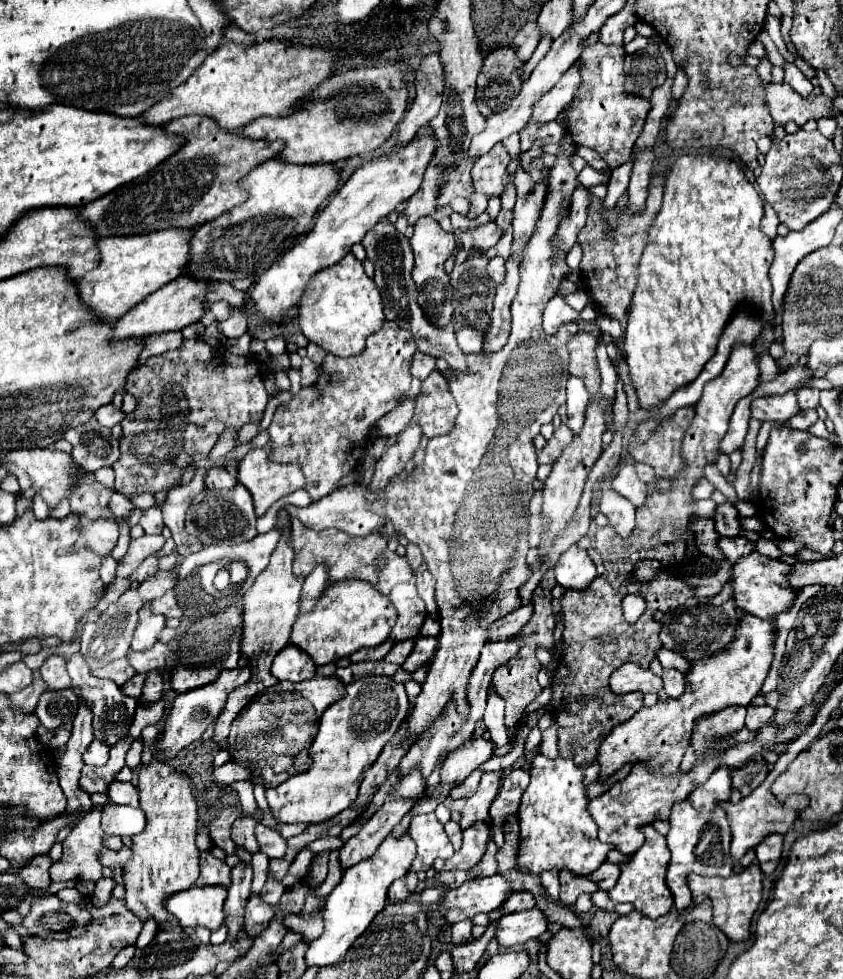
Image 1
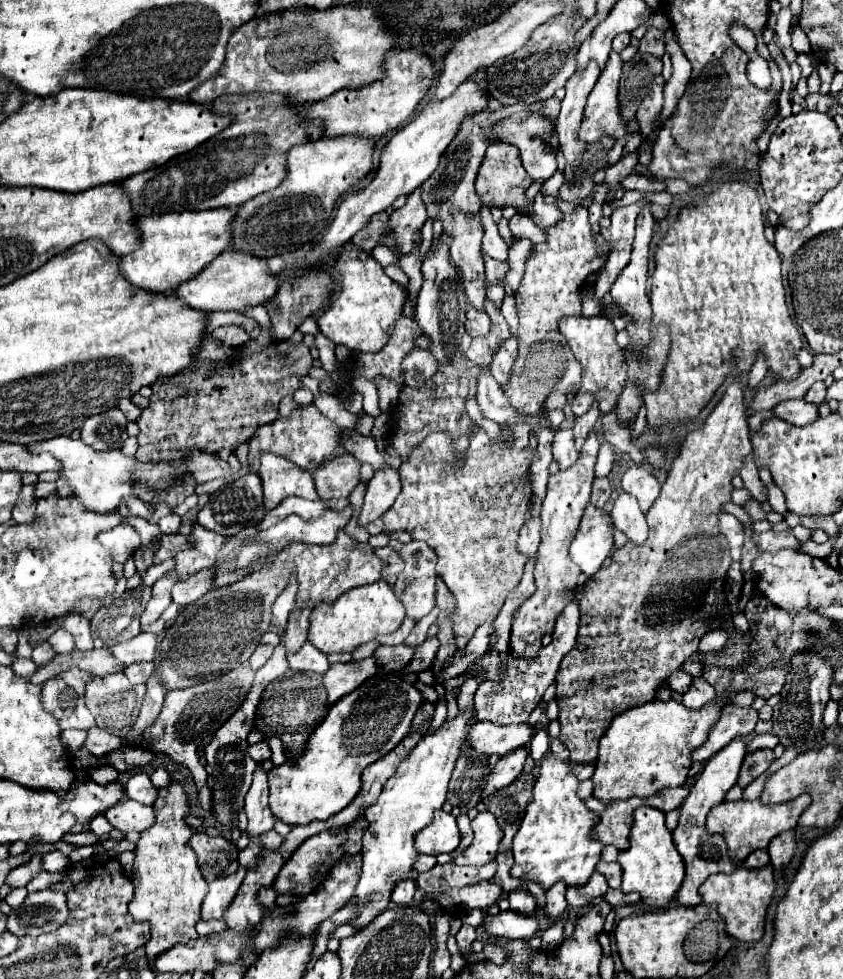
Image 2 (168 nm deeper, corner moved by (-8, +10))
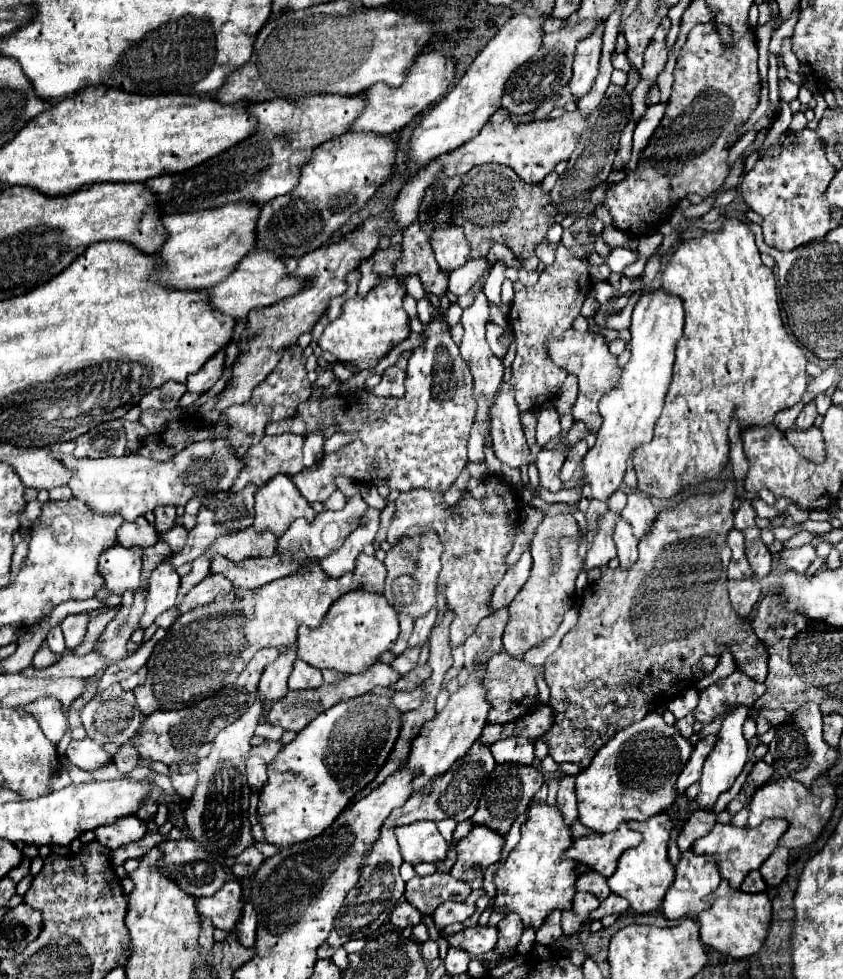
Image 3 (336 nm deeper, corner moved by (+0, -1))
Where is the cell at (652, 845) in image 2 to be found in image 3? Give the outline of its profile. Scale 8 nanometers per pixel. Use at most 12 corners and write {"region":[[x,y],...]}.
{"region":[[668,814],[628,828],[644,838],[608,878],[638,914],[656,910],[674,880]]}

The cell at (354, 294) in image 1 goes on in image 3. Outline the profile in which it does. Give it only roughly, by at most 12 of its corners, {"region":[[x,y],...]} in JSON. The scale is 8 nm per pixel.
{"region":[[404,286],[346,300],[318,346],[360,370],[410,334]]}

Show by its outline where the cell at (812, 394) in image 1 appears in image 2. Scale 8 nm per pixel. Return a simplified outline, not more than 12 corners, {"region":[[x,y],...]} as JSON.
{"region":[[814,383],[804,401],[820,405],[826,399],[826,385]]}

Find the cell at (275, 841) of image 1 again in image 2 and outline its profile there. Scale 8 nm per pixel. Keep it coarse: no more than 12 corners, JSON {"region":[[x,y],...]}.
{"region":[[274,829],[260,837],[262,849],[278,849],[282,837]]}

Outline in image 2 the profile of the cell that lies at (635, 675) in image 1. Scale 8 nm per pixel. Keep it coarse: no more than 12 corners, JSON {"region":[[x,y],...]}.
{"region":[[684,671],[672,673],[668,685],[682,693],[690,689],[694,677]]}

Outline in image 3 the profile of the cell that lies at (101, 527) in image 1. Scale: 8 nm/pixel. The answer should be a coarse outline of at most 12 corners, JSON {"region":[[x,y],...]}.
{"region":[[142,548],[102,552],[98,568],[112,594],[136,590]]}

